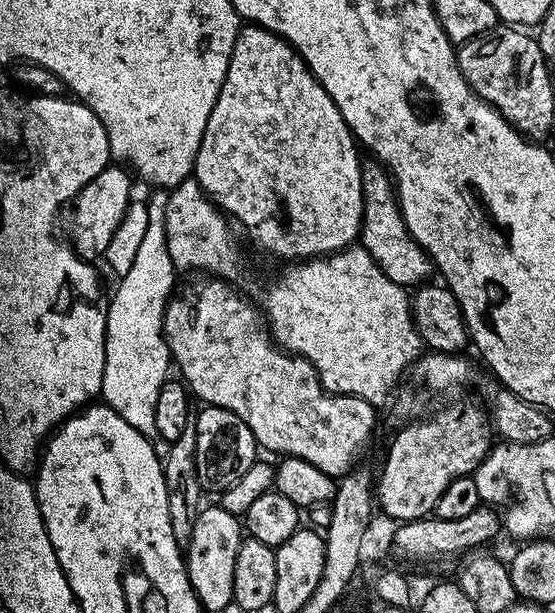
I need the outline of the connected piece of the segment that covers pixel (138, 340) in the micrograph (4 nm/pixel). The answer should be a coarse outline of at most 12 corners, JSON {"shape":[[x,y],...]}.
{"shape":[[166,190],[110,292],[102,402],[159,439],[177,287]]}

